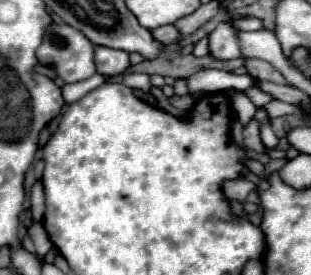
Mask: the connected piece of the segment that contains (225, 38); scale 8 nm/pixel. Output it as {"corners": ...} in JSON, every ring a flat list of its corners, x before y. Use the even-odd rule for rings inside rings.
{"corners":[[224,20,216,26,210,34,210,54,220,60,240,58,240,44,238,44,238,30,234,28,232,20]]}

